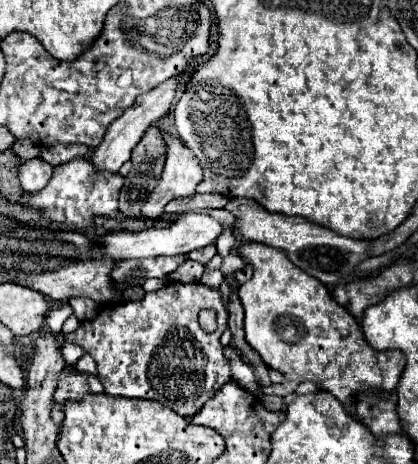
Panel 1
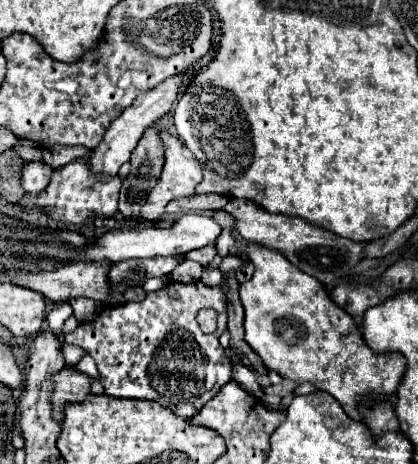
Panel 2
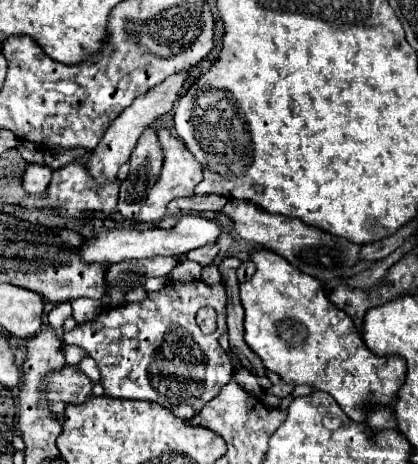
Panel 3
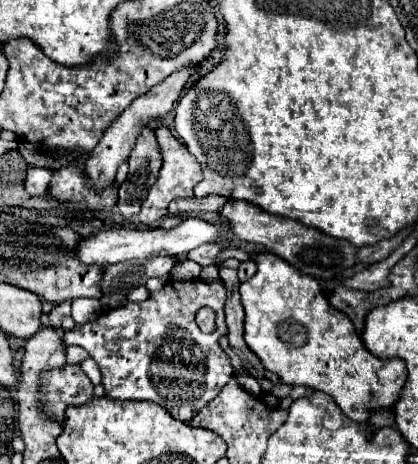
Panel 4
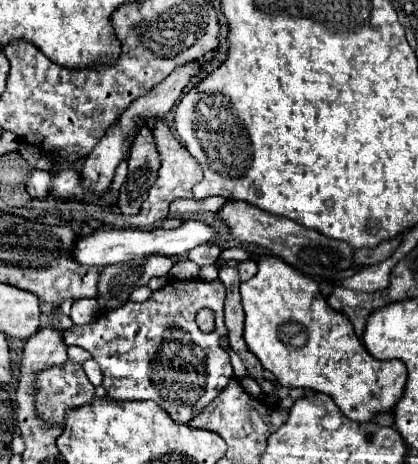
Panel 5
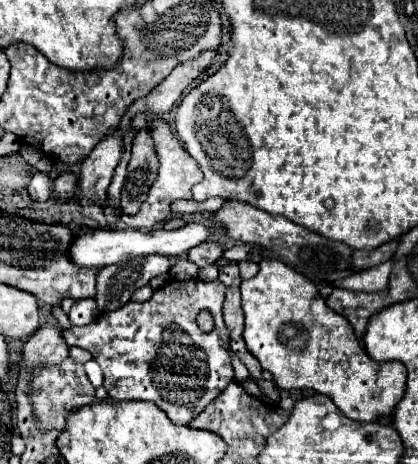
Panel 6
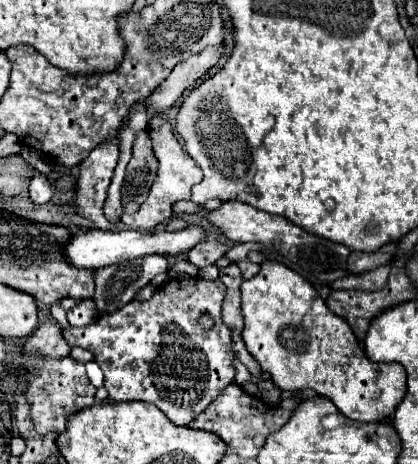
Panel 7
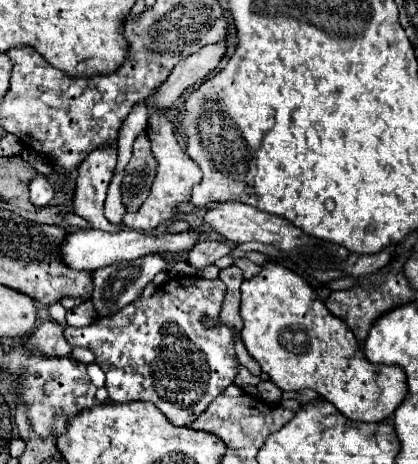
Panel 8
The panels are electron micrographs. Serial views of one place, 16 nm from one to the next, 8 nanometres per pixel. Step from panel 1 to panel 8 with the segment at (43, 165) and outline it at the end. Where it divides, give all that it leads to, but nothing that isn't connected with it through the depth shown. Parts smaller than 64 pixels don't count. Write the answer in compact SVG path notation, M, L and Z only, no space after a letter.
M36 176L30 182L30 200L34 206L44 206L54 198L54 188L46 176Z

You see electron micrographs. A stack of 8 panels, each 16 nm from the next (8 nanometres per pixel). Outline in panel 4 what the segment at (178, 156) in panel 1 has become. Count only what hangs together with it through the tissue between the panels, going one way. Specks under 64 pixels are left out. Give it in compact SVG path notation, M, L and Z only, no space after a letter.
M160 126L156 130L156 138L158 138L158 144L160 144L160 150L162 150L162 170L160 170L160 176L156 180L156 184L150 188L148 192L148 198L144 200L142 204L142 210L136 218L130 218L128 222L134 224L134 226L140 226L140 224L156 224L164 214L166 214L166 208L168 204L174 200L174 198L184 198L184 196L192 196L192 188L202 180L202 168L198 164L198 160L188 152L188 148L184 148L184 144L180 140L176 140L168 128Z

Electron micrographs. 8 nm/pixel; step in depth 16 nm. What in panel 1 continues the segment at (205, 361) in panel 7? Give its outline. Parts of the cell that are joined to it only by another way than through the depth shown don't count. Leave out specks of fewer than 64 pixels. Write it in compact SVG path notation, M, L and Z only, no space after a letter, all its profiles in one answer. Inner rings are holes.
M170 282L156 292L146 292L142 300L102 308L96 318L82 322L76 332L64 338L82 346L96 360L98 378L106 394L156 400L188 418L230 380L230 364L222 354L220 342L226 318L218 290L200 282ZM200 310L216 312L218 328L214 332L202 330L198 322Z

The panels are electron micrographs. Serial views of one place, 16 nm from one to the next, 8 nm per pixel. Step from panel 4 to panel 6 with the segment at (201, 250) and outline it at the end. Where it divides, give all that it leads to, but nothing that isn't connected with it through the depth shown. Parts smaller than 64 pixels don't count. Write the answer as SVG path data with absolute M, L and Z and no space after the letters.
M210 240L210 242L204 242L196 248L192 248L188 252L188 258L202 268L202 266L208 266L208 264L216 264L216 260L222 256L222 252L224 252L224 248L218 242Z

